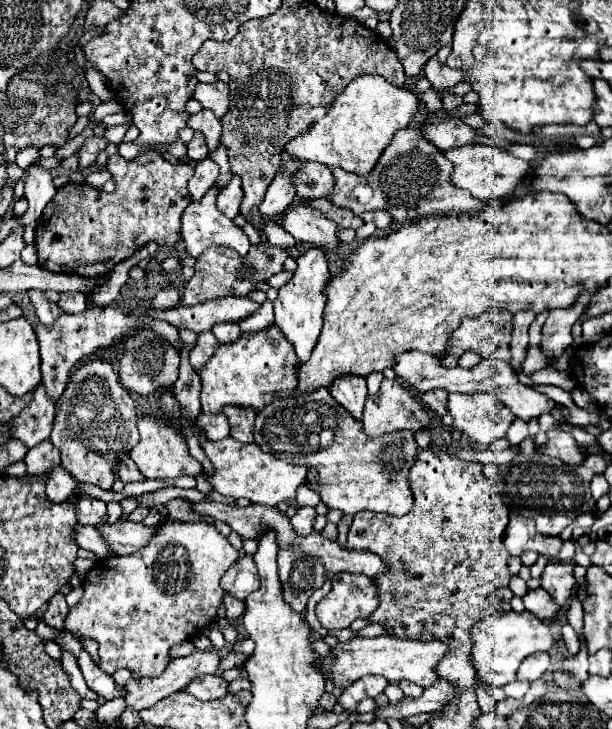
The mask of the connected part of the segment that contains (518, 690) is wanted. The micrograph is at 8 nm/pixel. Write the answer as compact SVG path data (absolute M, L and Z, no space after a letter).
M514 681L514 683L504 685L502 689L504 689L504 693L506 693L508 697L520 699L520 697L524 697L524 693L528 691L528 687L530 687L530 681Z

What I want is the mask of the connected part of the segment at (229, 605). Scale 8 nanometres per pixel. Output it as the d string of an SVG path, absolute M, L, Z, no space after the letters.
M224 595L224 605L226 605L226 617L230 621L242 617L242 613L244 613L244 603L242 601L238 601L238 599L230 597L230 595Z

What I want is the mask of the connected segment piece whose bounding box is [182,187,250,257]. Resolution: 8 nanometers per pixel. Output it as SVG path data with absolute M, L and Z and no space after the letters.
M212 187L202 199L190 203L186 207L186 213L182 213L182 239L186 243L186 251L192 257L200 257L208 247L212 245L224 245L224 247L232 247L236 249L242 257L246 257L248 249L250 249L250 241L248 237L242 233L240 227L236 227L218 207L216 207L216 197L220 195L218 187Z

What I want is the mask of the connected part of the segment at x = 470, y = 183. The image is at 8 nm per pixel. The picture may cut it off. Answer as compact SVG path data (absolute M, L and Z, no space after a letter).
M466 145L466 147L444 151L444 155L454 163L452 181L456 181L456 185L460 189L470 191L476 199L482 199L486 203L490 203L494 199L510 197L516 191L516 187L520 187L524 183L524 179L528 177L530 169L532 169L532 165L528 161L518 159L492 145Z

